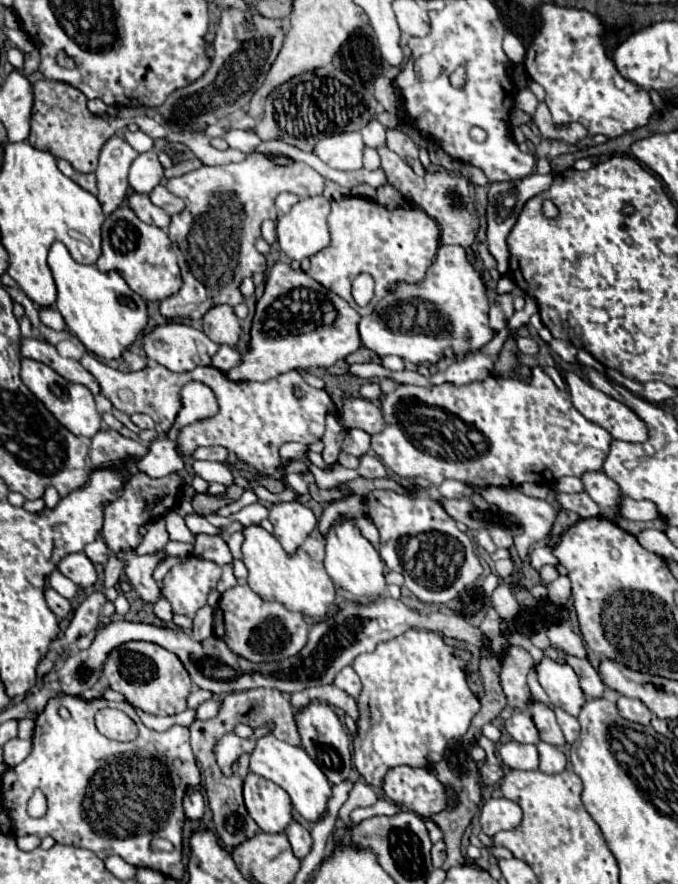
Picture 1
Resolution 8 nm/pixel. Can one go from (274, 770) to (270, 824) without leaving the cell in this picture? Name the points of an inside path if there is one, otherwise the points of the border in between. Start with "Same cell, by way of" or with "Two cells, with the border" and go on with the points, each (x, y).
Two cells, with the border (250, 772), (261, 775), (261, 777), (265, 777), (265, 779), (269, 779), (269, 781), (273, 781), (273, 783), (282, 787), (289, 794), (295, 813)

